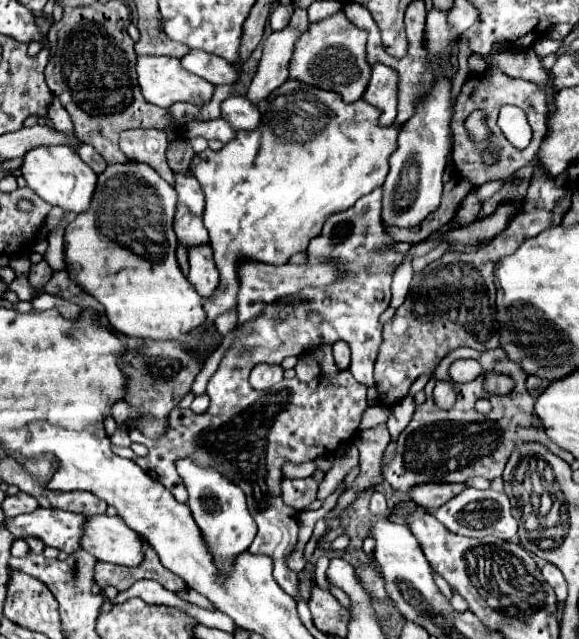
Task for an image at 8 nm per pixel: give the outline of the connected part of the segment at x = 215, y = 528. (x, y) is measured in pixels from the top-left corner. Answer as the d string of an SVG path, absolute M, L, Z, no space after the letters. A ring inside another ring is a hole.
M179 459L177 473L181 475L187 487L187 493L189 493L187 505L193 513L193 519L203 531L203 539L207 541L209 549L213 551L219 571L225 575L233 565L233 559L239 553L247 551L257 535L257 523L249 515L245 493L235 483L225 479L225 475L217 473L213 467L199 467L191 459ZM209 501L215 501L215 503L209 503Z

